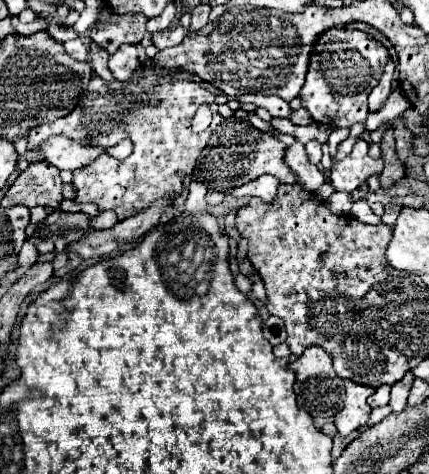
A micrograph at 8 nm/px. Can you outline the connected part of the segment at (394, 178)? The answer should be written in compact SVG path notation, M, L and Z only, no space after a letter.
M391 130L385 132L385 136L381 140L381 150L383 150L383 162L385 162L385 168L381 172L381 186L391 188L393 184L397 184L399 180L405 178L405 166L395 152L395 140L393 140Z

